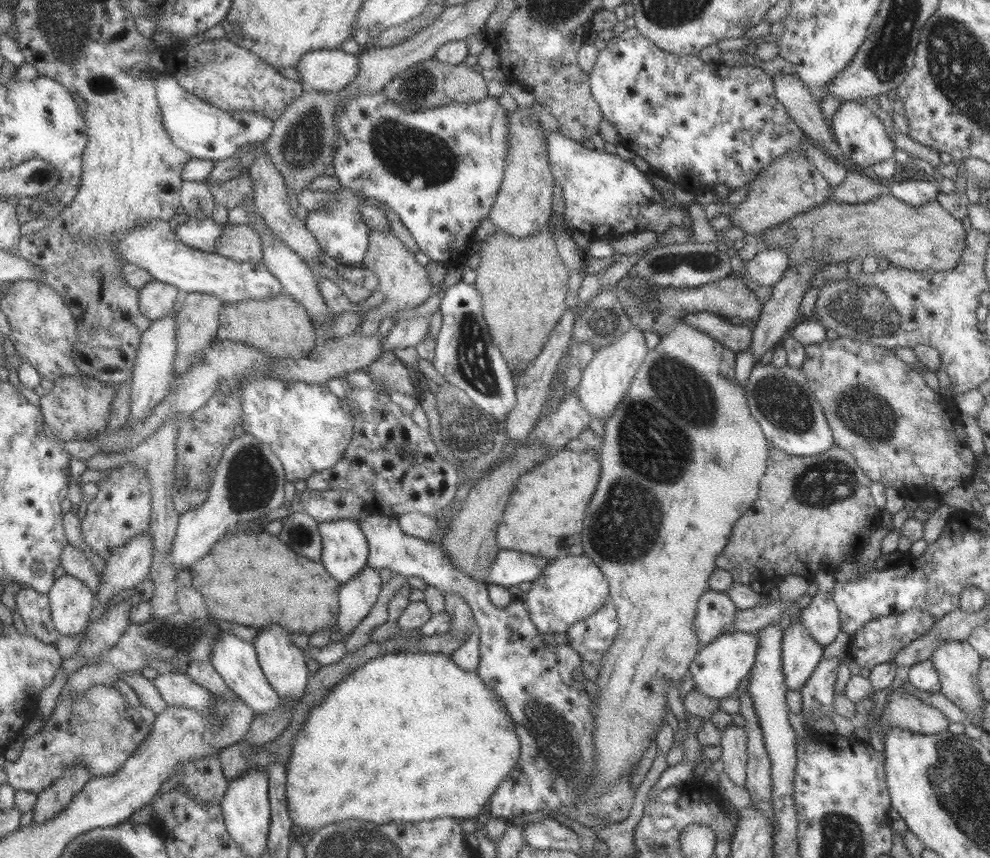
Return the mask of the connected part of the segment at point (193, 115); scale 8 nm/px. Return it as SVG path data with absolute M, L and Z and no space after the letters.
M157 73L154 79L165 126L176 145L191 154L192 158L209 159L217 163L236 157L239 147L263 143L274 133L274 120L266 114L248 110L228 111L213 106L183 88L176 76Z

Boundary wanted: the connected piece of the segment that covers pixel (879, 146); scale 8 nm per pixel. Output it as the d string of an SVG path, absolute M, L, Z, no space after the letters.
M843 101L835 114L829 119L831 136L839 145L840 152L855 167L869 172L873 164L893 158L893 141L889 139L883 124L871 111L870 105L857 104L855 101Z

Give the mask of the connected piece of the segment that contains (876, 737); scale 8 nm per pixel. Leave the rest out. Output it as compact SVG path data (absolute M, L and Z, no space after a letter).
M897 688L889 694L889 702L880 713L877 727L871 729L870 746L883 750L882 734L885 729L897 727L919 734L947 731L950 722L938 709L921 702L906 690Z

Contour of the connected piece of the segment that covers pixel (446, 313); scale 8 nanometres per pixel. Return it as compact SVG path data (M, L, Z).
M460 280L446 288L440 301L438 310L441 312L442 323L436 337L434 357L430 361L433 368L449 384L460 388L477 408L490 414L498 422L503 423L516 403L515 383L512 370L508 367L506 360L496 349L495 343L490 337L488 326L482 315L482 296L480 292L474 287L474 284L467 284Z

